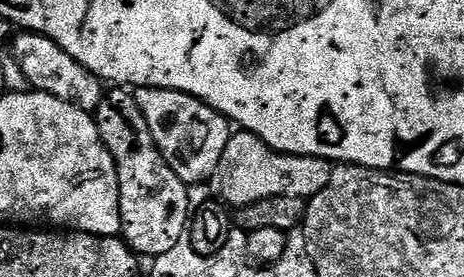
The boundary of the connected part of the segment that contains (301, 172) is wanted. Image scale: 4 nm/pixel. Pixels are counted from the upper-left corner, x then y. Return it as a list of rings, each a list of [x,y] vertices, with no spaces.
[[[237,129],[230,134],[227,149],[223,149],[215,183],[219,188],[220,198],[233,209],[255,205],[259,201],[267,201],[269,197],[299,197],[308,201],[327,189],[327,181],[331,181],[333,168],[334,164],[328,159],[288,155],[271,149],[271,145],[267,145],[250,131]]]

